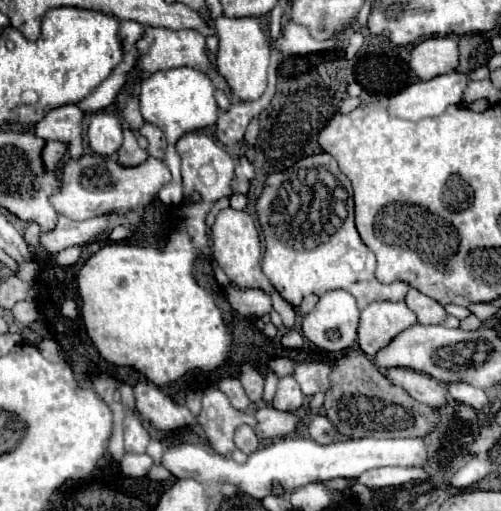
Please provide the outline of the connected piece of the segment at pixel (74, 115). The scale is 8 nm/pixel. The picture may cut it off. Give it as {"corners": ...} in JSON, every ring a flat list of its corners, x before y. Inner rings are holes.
{"corners":[[64,104,58,108,52,108,42,116,40,122,34,124,36,136,44,138,46,142,56,140,68,146,68,156,82,156,82,122,84,112,78,104]]}

